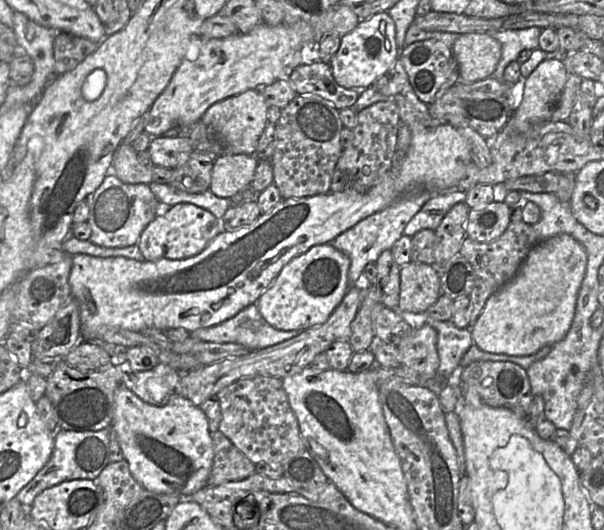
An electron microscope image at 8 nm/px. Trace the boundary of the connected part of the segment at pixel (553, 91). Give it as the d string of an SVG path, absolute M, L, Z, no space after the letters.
M548 58L526 78L523 100L514 111L515 127L526 131L531 123L549 121L567 82L567 70L558 58Z

